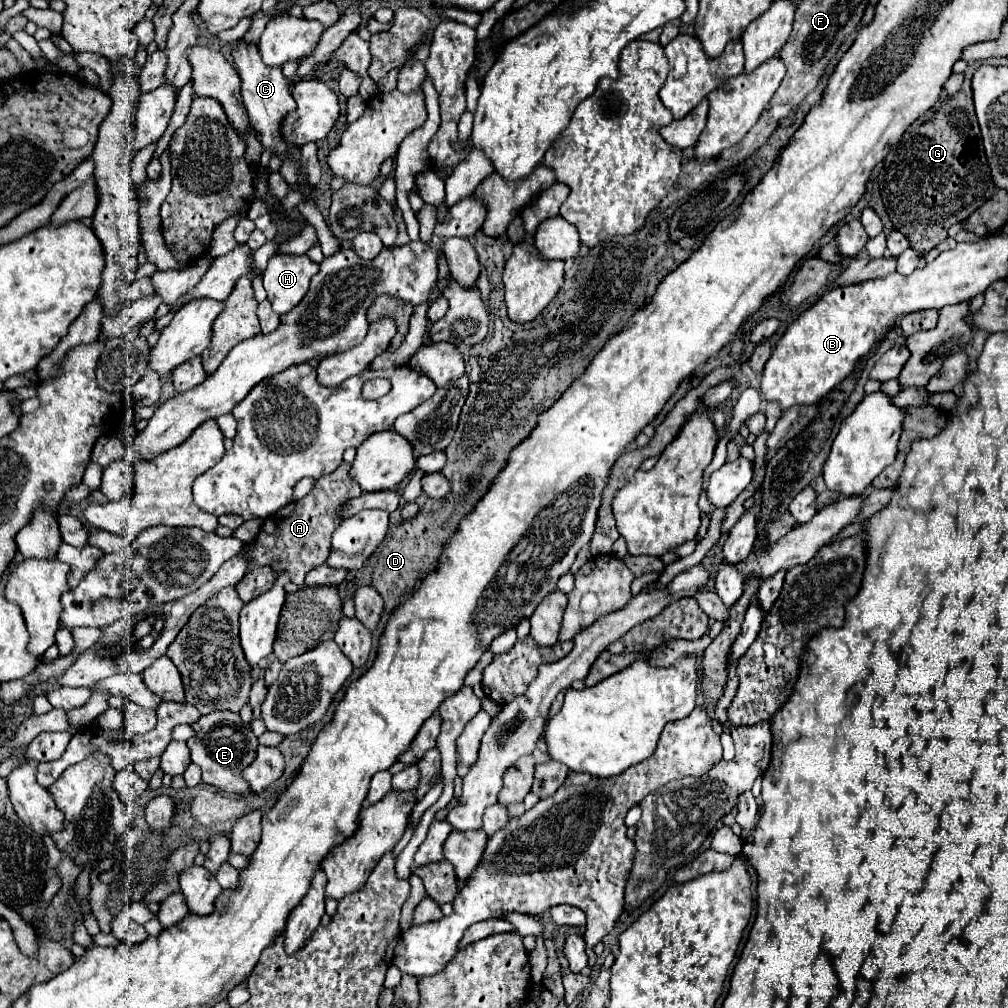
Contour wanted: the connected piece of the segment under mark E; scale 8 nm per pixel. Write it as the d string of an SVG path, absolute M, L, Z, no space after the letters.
M217 710L201 716L191 728L195 730L195 736L187 740L187 746L191 750L191 762L203 770L203 782L225 792L251 792L249 784L241 778L241 770L253 762L257 750L257 738L251 726L243 722L237 712Z

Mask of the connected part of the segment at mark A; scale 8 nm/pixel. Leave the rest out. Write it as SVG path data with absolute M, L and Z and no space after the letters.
M341 464L335 472L329 476L321 476L311 492L299 502L291 502L289 506L277 510L271 514L263 526L259 536L253 540L253 544L247 548L245 554L251 556L251 564L257 566L273 566L273 570L287 570L291 576L291 582L295 582L299 588L303 586L303 578L309 570L321 566L331 548L331 534L335 526L341 522L337 508L349 500L361 494L361 488L355 480L349 478L349 464Z

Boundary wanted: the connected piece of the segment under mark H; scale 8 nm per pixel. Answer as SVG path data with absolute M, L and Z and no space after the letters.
M275 254L269 258L263 274L263 286L273 310L283 316L293 310L309 290L311 278L319 272L319 264L309 260L307 254L285 256Z

